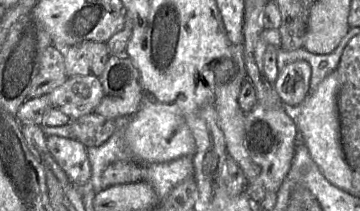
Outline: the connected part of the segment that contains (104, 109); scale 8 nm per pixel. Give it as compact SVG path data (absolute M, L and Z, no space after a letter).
M110 55L99 79L102 98L92 113L116 120L138 111L143 94L140 76L128 55Z

